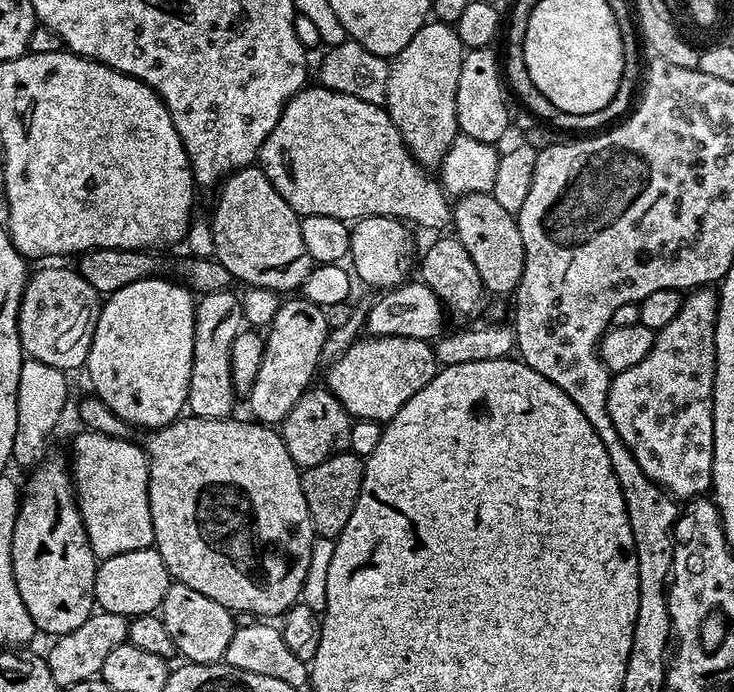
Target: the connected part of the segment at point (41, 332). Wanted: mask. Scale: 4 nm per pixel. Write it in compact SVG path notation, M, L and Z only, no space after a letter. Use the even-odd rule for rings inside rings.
M40 268L36 272L35 269L24 286L18 310L18 334L25 357L63 370L83 369L88 363L88 351L100 317L101 303L101 293L96 292L94 286L90 286L90 282L80 276L79 271L72 269L71 272L68 268Z

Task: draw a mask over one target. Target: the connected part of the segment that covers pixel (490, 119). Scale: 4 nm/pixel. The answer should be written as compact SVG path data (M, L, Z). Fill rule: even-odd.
M491 47L487 48L469 48L464 53L464 61L462 62L462 74L458 74L458 94L456 95L456 127L463 135L469 136L470 138L478 138L478 142L486 142L487 144L499 145L500 139L508 132L508 100L504 97L506 93L506 80L502 75L502 60L499 55L496 56L492 53Z

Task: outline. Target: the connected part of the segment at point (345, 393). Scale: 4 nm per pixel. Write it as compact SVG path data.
M370 336L358 338L340 358L327 365L326 387L356 420L392 420L435 378L438 371L433 345L427 340L401 336Z

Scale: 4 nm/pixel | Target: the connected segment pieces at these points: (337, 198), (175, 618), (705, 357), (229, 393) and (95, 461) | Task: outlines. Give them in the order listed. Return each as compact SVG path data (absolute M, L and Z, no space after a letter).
M305 86L301 88L297 96L288 100L288 105L282 110L282 118L278 118L278 126L274 126L274 130L270 130L270 138L266 138L266 142L262 142L258 167L266 174L266 178L270 178L274 190L278 190L281 201L290 205L297 216L301 218L322 214L326 218L338 218L345 222L355 222L361 220L364 216L394 216L396 219L403 220L412 226L421 224L424 228L440 228L443 224L447 225L449 223L452 214L452 204L448 193L444 190L444 185L440 183L435 175L430 174L429 169L420 165L408 152L406 142L402 142L402 134L398 134L398 126L394 126L387 107L362 102L362 98L354 98L350 94L342 94L329 88Z
M172 582L169 583L166 598L160 604L158 612L166 630L170 630L170 638L174 642L176 652L184 655L185 661L193 664L214 664L223 661L226 646L230 646L230 638L237 629L233 613L229 612L226 606L218 606L214 598L206 598L206 594L190 590L190 586Z
M705 286L689 291L682 302L682 310L678 310L678 318L656 332L656 341L650 346L650 354L638 362L638 366L630 366L630 370L622 370L611 377L608 385L608 413L614 430L618 430L620 441L630 450L630 454L642 466L646 478L660 485L669 496L680 502L687 502L694 496L705 495L712 487L712 463L714 462L714 374L716 373L716 347L714 346L714 330L718 314L718 292L715 287Z
M235 291L203 293L196 300L194 318L194 358L190 366L187 411L194 416L222 420L233 415L238 393L232 378L234 338L245 327L244 302Z
M80 430L72 444L70 475L76 493L76 506L80 510L92 553L100 560L110 558L114 554L126 554L126 550L150 548L156 543L148 501L148 453L141 445L139 448L134 441L132 438L123 440Z

